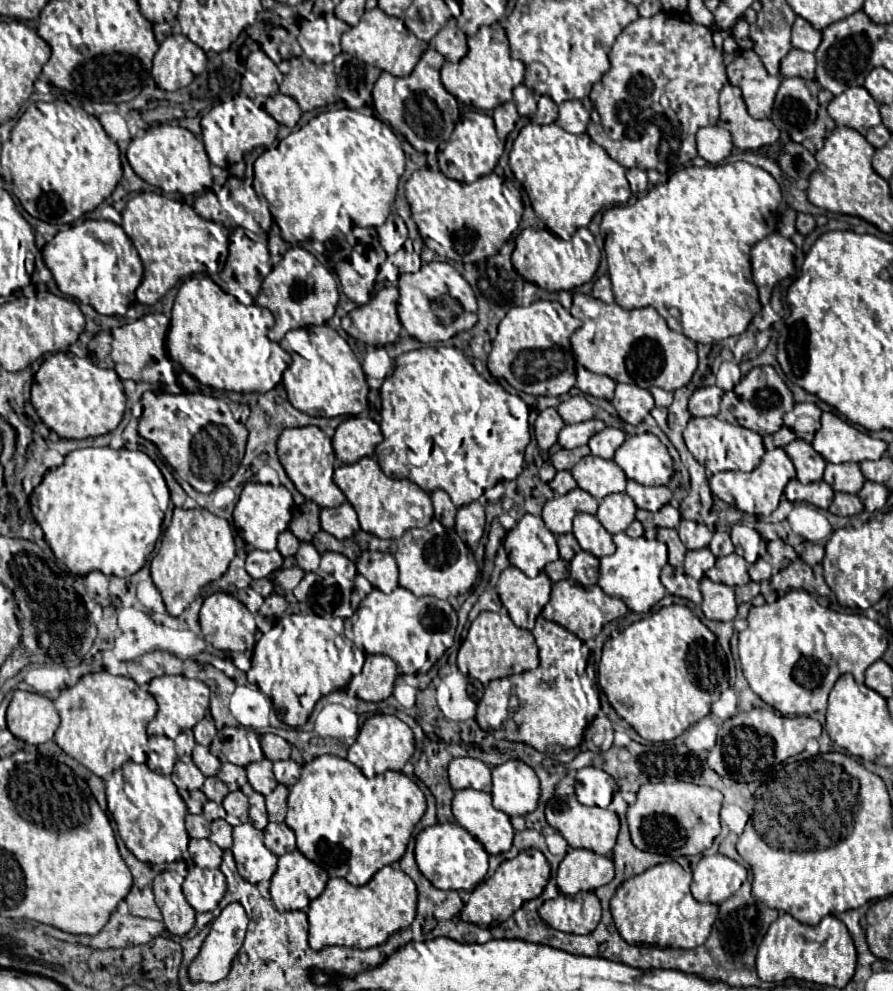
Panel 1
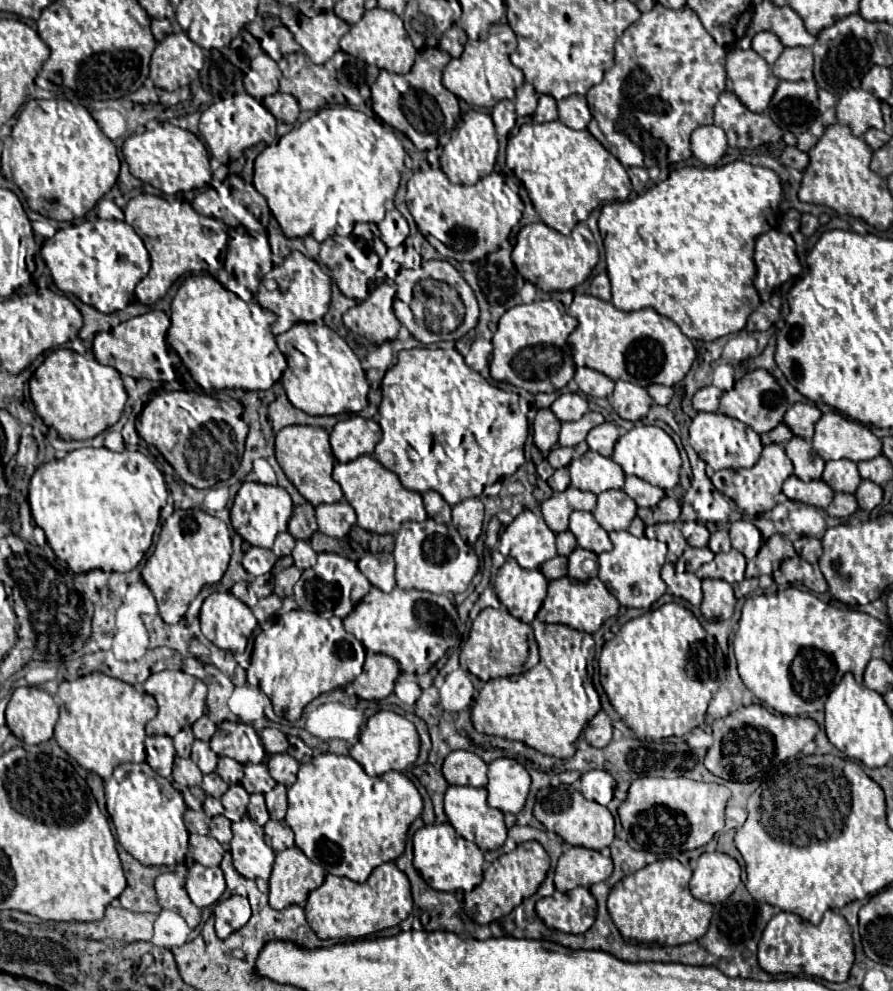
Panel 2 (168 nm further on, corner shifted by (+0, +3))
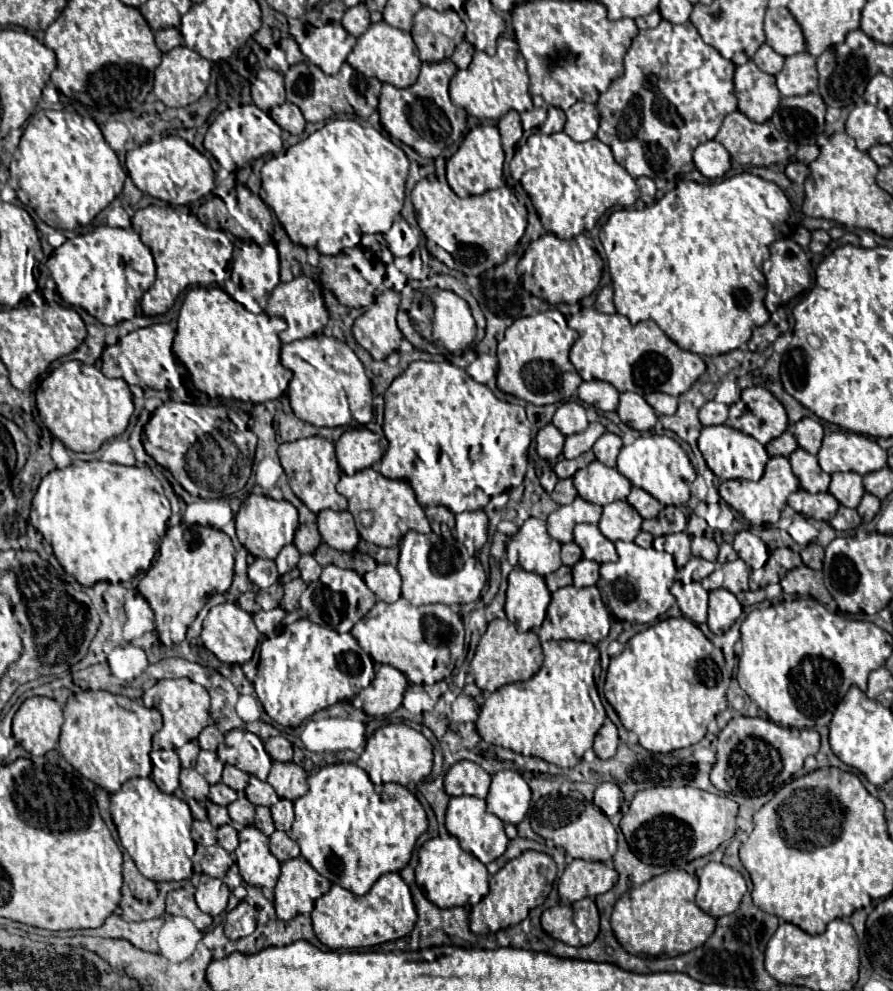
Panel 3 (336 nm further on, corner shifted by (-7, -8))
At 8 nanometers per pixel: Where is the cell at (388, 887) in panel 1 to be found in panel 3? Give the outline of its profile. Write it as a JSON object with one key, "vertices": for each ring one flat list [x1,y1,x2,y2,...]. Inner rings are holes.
{"vertices":[[392,872,380,876,364,896,356,896,346,888,332,884,330,892,314,904,312,922,316,938,330,950,356,950,410,934,416,924,416,908,408,884,400,878,400,874]]}

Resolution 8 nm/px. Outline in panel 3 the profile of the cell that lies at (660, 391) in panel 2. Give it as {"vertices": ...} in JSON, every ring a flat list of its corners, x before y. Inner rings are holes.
{"vertices":[[664,392,646,394,644,400,656,410,658,416,662,416,662,414,674,414,676,412,676,406,678,406,678,398,676,396,670,396,670,394,664,394]]}

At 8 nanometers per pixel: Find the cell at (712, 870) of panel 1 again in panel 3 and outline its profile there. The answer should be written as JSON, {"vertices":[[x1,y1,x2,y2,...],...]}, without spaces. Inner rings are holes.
{"vertices":[[708,862,698,878,696,904,706,914,720,918,738,910,740,900,746,892,746,882,740,872,720,862]]}

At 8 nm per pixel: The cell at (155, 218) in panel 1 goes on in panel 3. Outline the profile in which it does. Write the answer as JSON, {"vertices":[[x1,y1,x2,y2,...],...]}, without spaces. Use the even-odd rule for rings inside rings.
{"vertices":[[184,205,184,212,178,210,173,206,148,206,138,210,132,218,132,228,134,232,140,236,140,240,152,250,152,256,156,260,156,282,152,284,152,288,142,296,142,312,146,316,156,316,156,314,166,314,176,296,188,288,188,286,208,286,208,284,222,284,226,278,230,278,232,272,232,253,233,244,223,230,212,230,206,228,196,216,190,211,186,212,186,205]]}

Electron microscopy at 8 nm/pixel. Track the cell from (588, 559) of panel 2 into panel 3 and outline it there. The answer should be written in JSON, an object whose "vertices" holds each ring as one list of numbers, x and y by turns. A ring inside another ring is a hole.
{"vertices":[[582,558,580,562,576,562,572,566,572,576,574,576,574,586,582,588,582,586,594,586,600,578,598,574,598,562,592,562,592,560,586,560]]}

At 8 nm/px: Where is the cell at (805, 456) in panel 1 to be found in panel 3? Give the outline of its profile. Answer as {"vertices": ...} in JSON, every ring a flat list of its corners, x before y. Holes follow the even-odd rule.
{"vertices":[[798,448,790,454,790,464,792,464,792,472,798,476,800,486,806,492,826,492,828,484,830,484,830,474,826,474,820,466,816,456,808,454,806,450]]}

